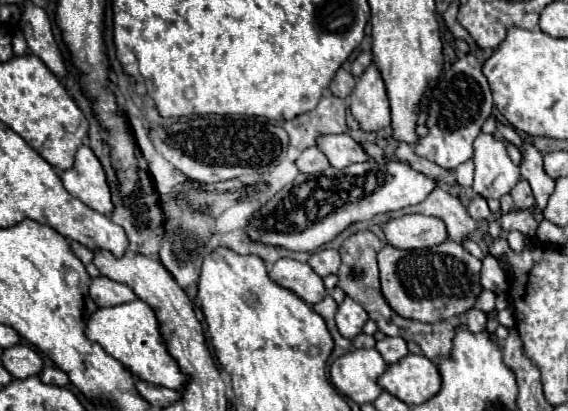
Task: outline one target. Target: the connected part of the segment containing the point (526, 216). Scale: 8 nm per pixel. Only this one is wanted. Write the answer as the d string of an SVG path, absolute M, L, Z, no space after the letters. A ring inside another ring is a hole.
M510 211L506 215L500 215L498 217L498 223L502 225L504 231L518 229L526 237L534 237L536 235L536 229L538 229L538 223L536 223L536 219L532 217L530 211Z

